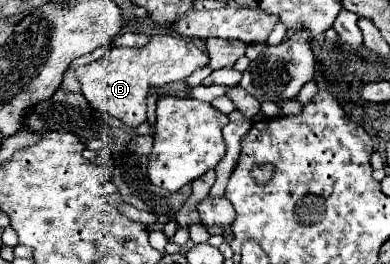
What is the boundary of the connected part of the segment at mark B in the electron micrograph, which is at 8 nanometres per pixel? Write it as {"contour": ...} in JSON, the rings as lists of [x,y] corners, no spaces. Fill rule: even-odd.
{"contour":[[[155,35],[143,47],[113,47],[101,59],[77,67],[75,75],[81,83],[81,93],[99,111],[121,119],[125,125],[139,127],[147,119],[147,91],[153,85],[165,85],[189,77],[195,69],[209,63],[207,53],[193,41],[175,35]]]}

